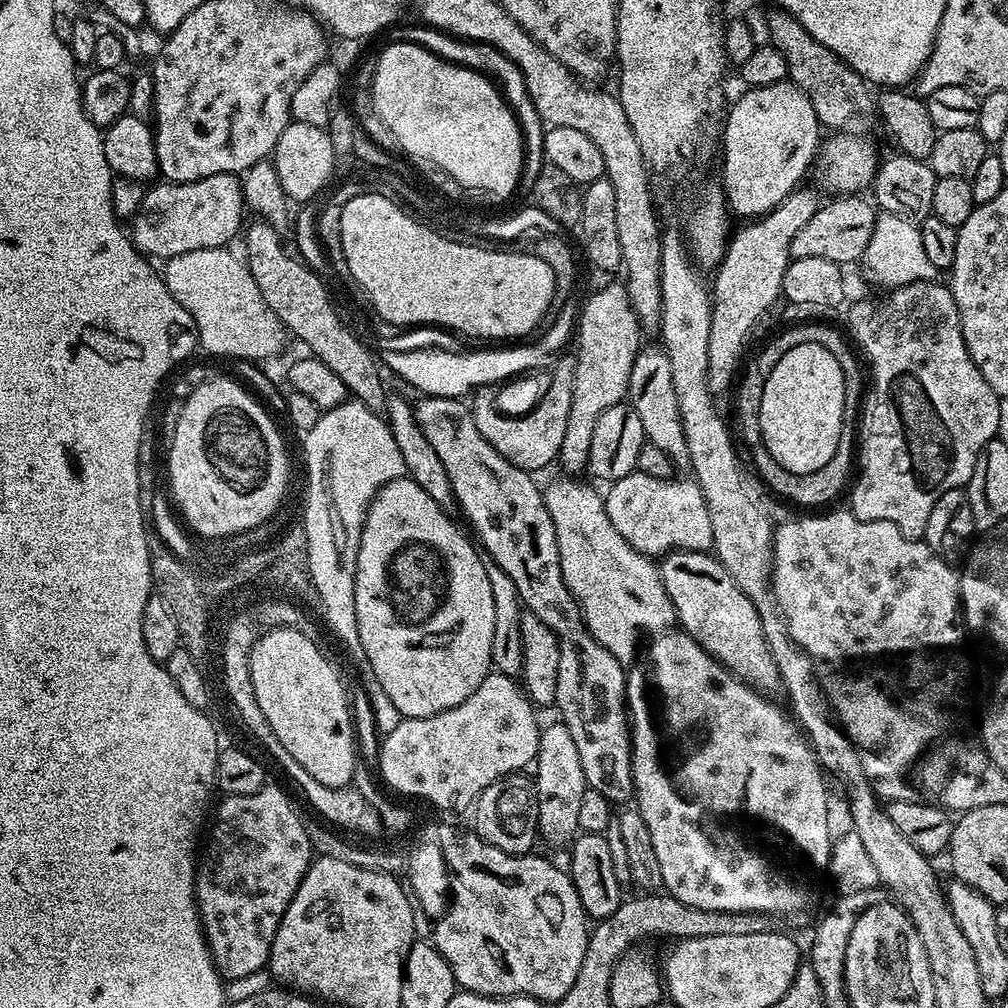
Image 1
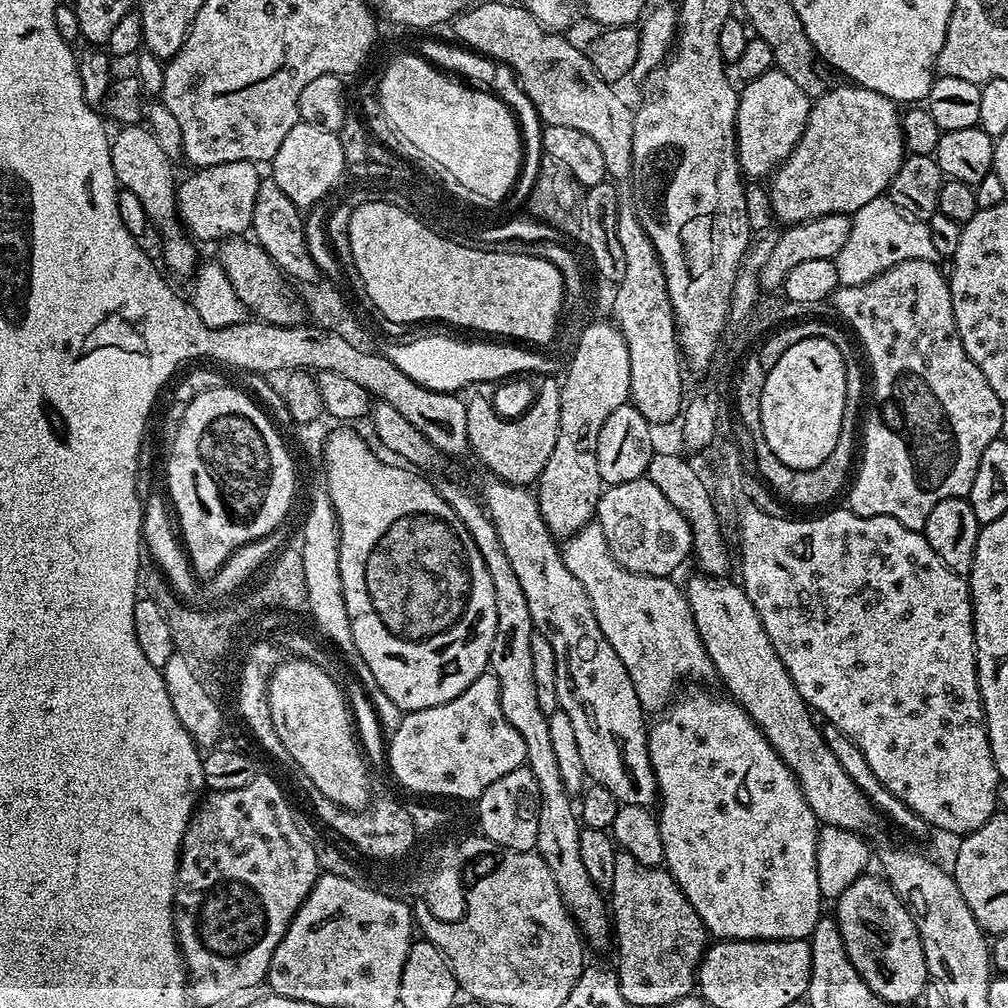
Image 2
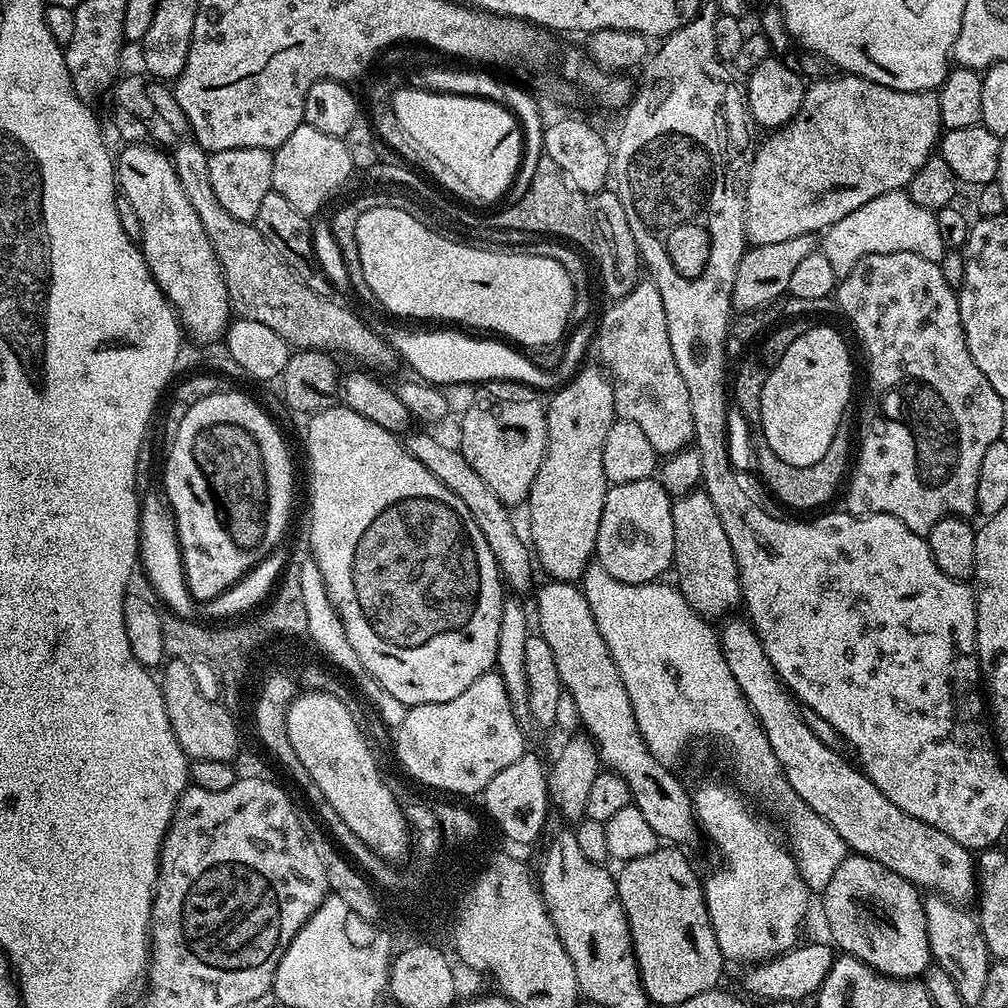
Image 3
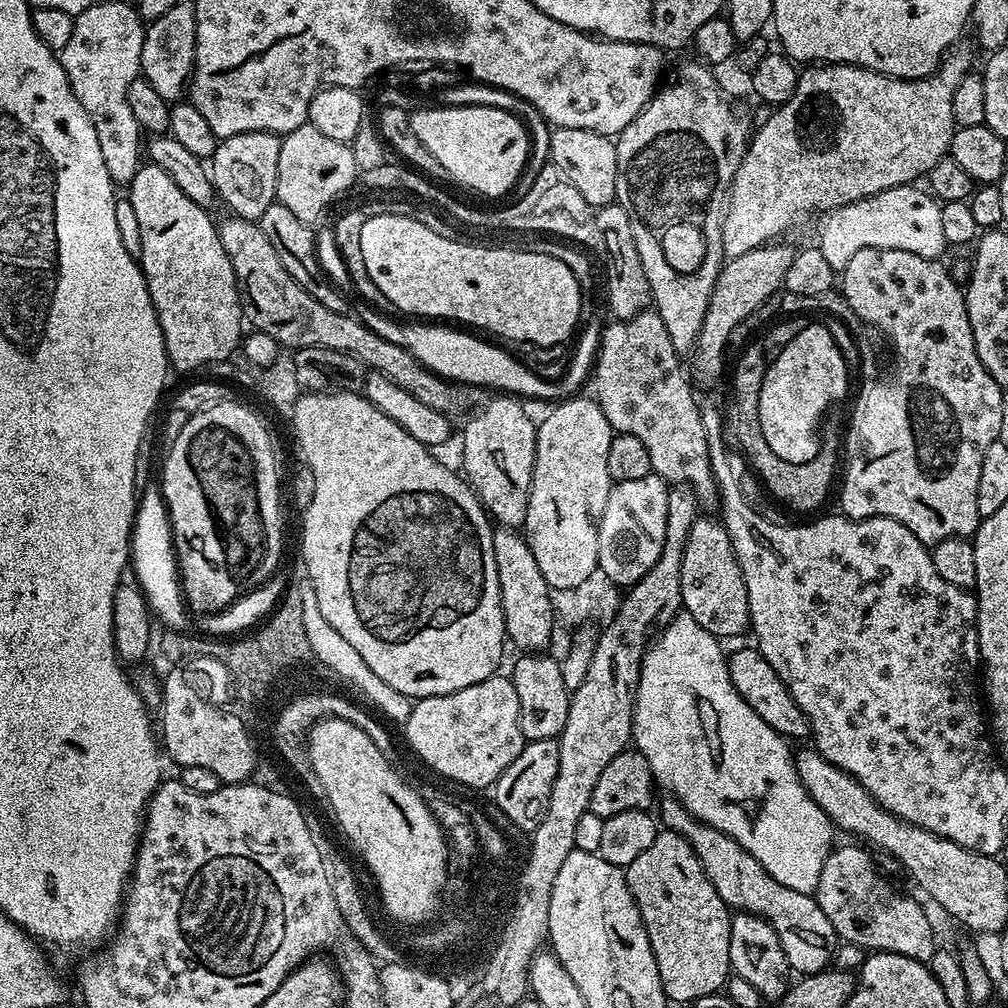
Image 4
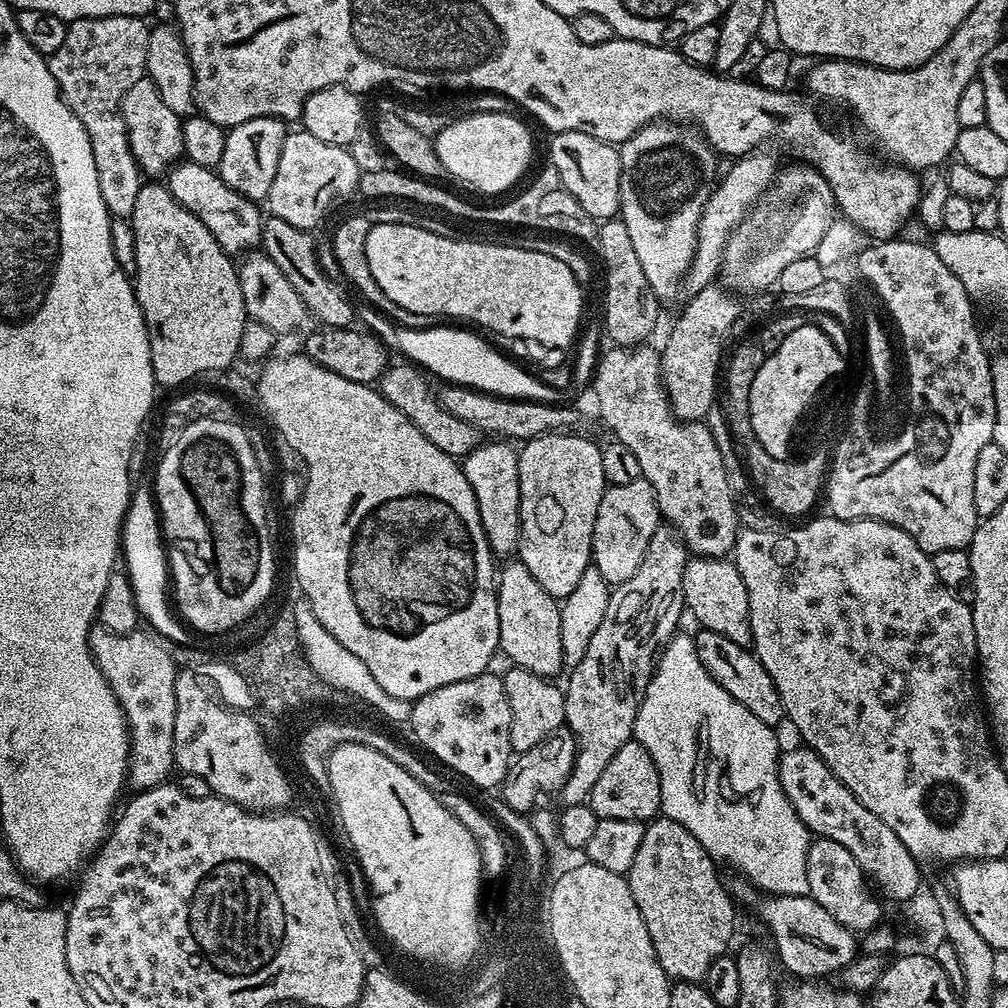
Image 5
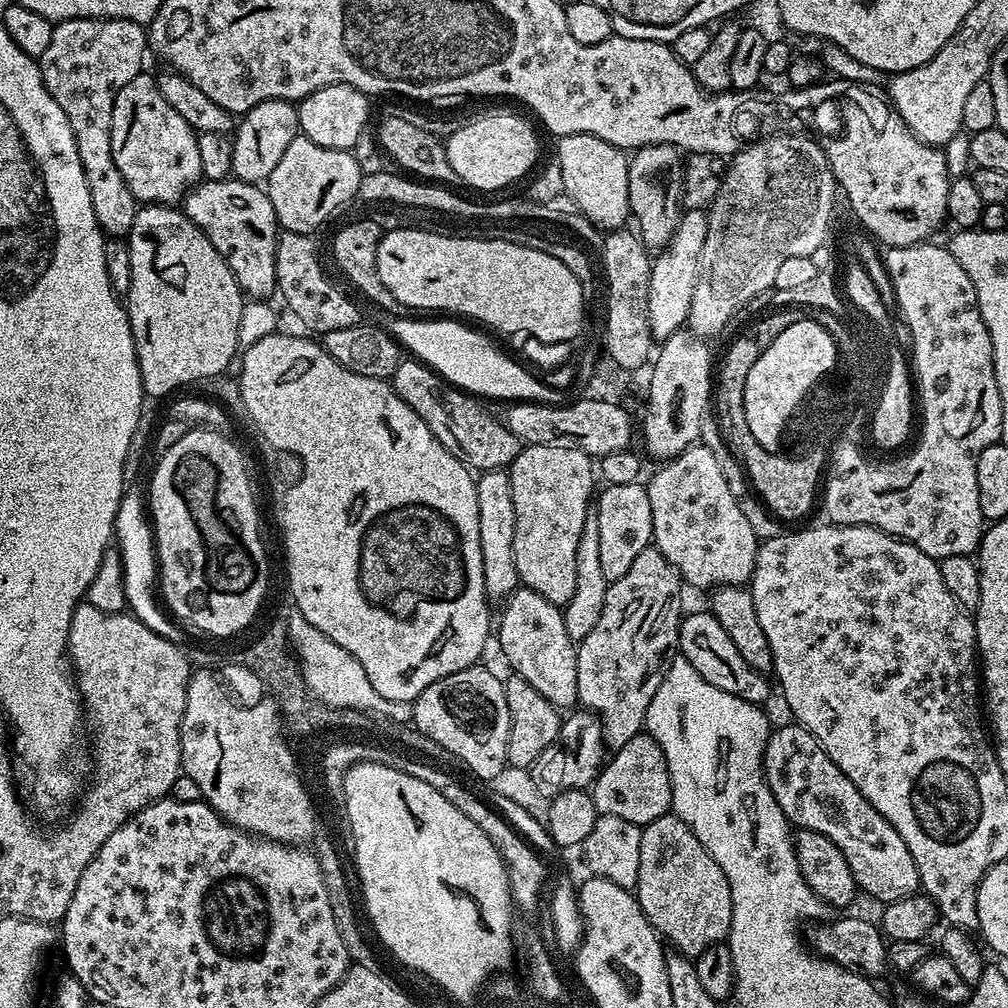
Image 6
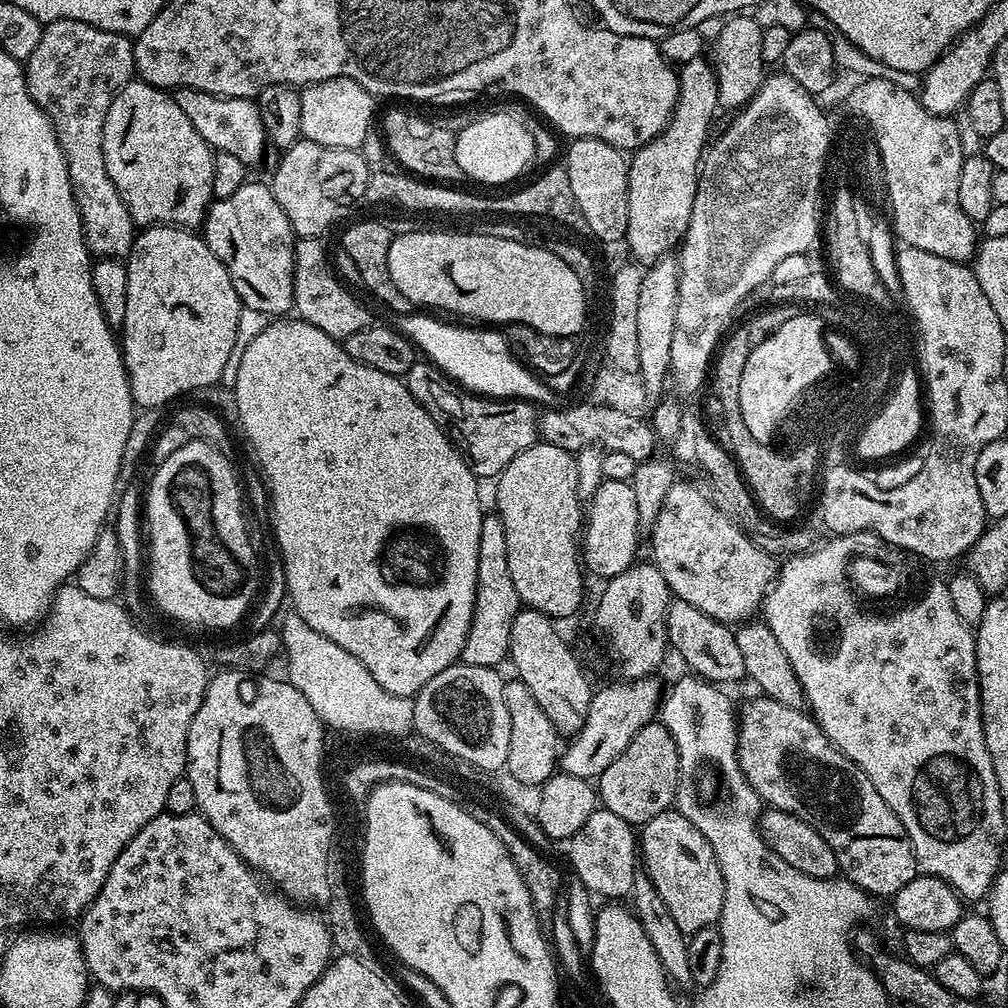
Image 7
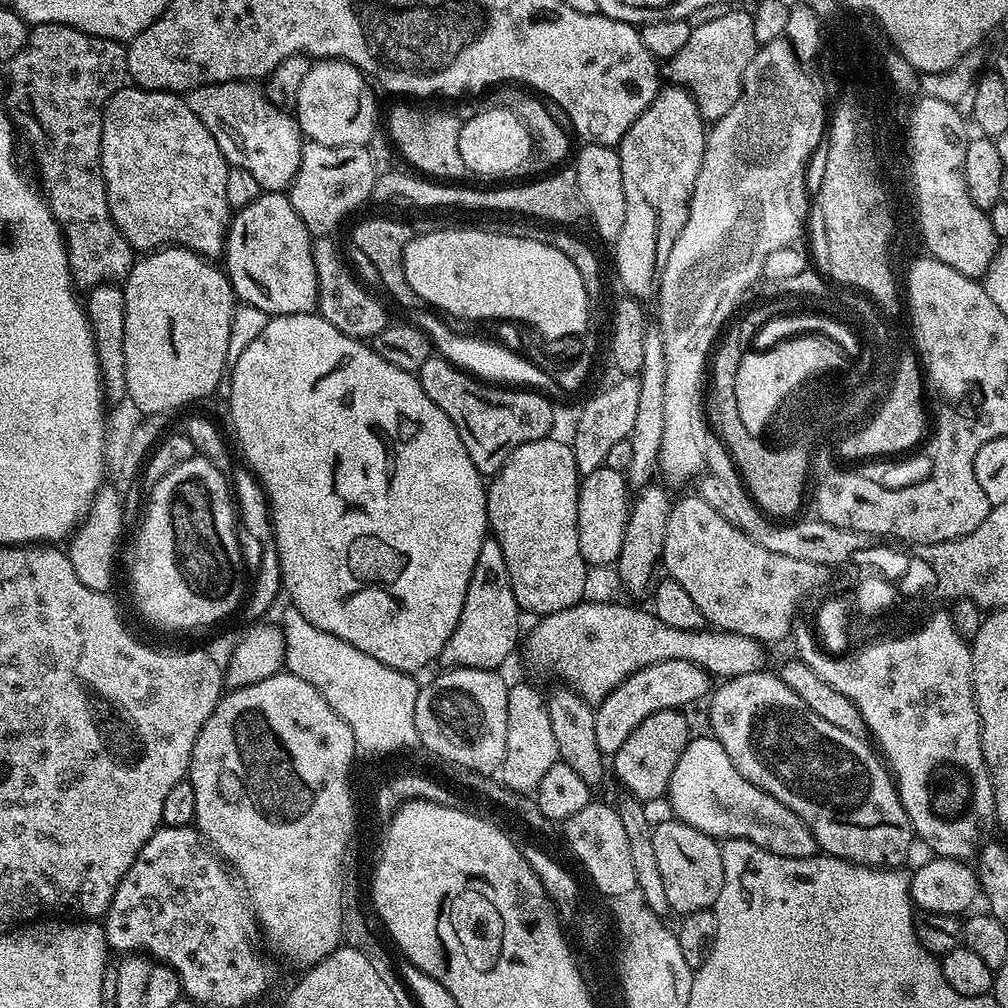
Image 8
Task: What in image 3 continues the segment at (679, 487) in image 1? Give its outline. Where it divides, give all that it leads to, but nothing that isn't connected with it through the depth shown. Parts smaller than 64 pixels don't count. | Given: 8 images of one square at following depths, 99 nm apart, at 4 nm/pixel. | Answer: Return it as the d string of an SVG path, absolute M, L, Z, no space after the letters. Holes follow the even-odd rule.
M649 478L630 482L629 484L614 484L609 487L604 496L602 506L602 522L598 526L595 559L599 567L610 574L618 582L627 584L650 584L661 579L664 571L673 567L674 558L674 518L672 517L673 497L662 487L659 479Z

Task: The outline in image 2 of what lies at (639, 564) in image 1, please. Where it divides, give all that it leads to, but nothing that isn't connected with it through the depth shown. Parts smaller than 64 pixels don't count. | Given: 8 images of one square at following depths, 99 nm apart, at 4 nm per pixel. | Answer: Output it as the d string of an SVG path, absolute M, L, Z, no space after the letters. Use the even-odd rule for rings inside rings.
M595 522L577 528L574 535L563 541L562 551L570 574L582 582L590 598L602 634L614 646L614 654L622 658L622 666L626 666L626 674L634 682L645 713L667 708L677 695L680 680L713 679L714 669L694 626L685 589L681 585L679 588L675 579L634 574L618 566L602 534L602 526Z

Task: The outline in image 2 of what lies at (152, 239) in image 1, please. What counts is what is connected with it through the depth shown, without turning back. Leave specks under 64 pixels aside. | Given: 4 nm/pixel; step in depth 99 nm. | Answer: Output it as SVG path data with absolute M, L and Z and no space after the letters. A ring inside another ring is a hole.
M251 160L242 162L222 162L218 166L199 169L196 176L188 176L179 181L176 189L176 215L187 235L193 241L225 238L240 238L251 229L254 214L254 198L258 196L258 186L262 179L257 165Z

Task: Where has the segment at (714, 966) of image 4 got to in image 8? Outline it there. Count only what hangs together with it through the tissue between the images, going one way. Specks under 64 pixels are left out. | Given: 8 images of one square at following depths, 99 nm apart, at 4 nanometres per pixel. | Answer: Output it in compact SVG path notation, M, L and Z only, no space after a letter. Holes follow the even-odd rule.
M675 818L667 819L653 827L652 841L654 842L654 854L658 857L658 871L662 873L662 883L666 886L666 902L669 909L673 913L680 912L681 917L688 916L692 912L711 909L716 903L724 881L720 844L715 836L702 834L702 830L694 830L694 826L686 822Z

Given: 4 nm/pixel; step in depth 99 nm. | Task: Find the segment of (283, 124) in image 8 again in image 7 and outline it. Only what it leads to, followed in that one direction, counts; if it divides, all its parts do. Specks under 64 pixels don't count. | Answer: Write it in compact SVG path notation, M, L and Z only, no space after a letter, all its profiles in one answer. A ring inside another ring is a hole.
M178 88L174 92L178 106L182 106L182 114L194 122L194 130L202 134L204 139L216 152L234 154L234 158L242 158L242 162L255 166L264 156L264 118L259 107L251 99L230 98L206 94L193 88Z

